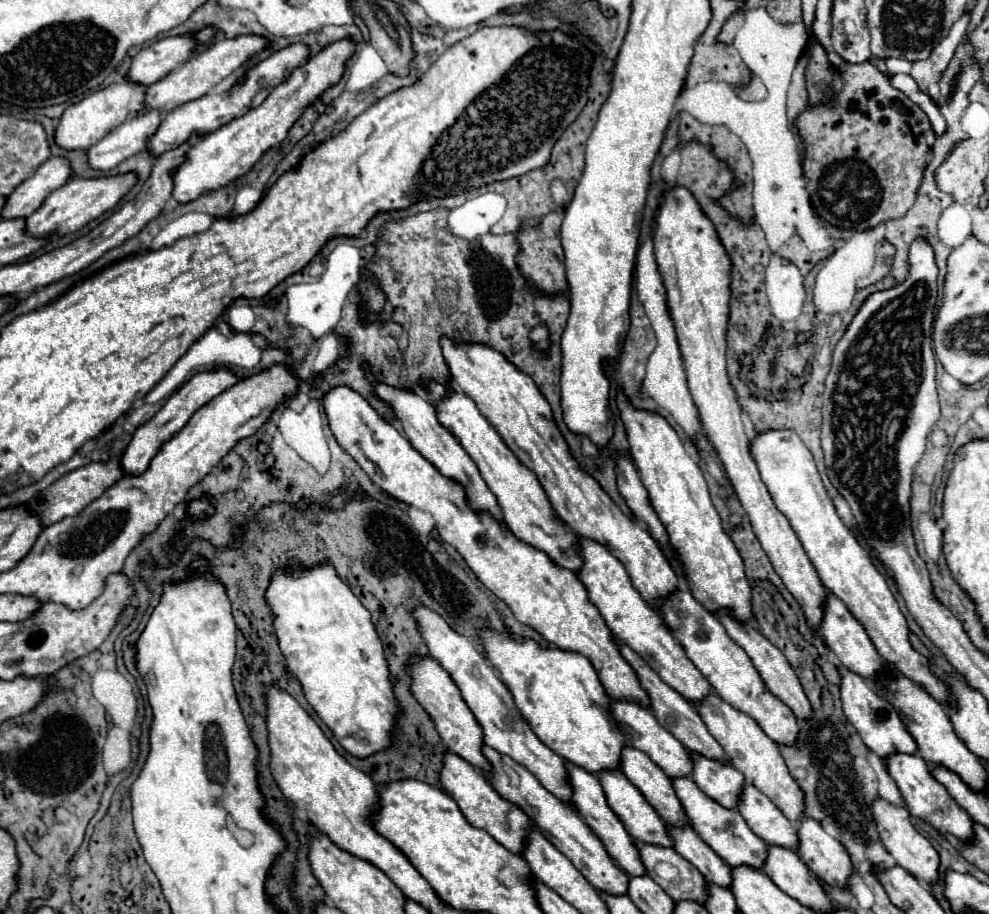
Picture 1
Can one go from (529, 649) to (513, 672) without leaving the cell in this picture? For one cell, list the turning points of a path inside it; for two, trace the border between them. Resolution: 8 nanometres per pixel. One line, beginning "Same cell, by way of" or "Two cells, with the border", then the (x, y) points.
Same cell, by way of (511, 670)

